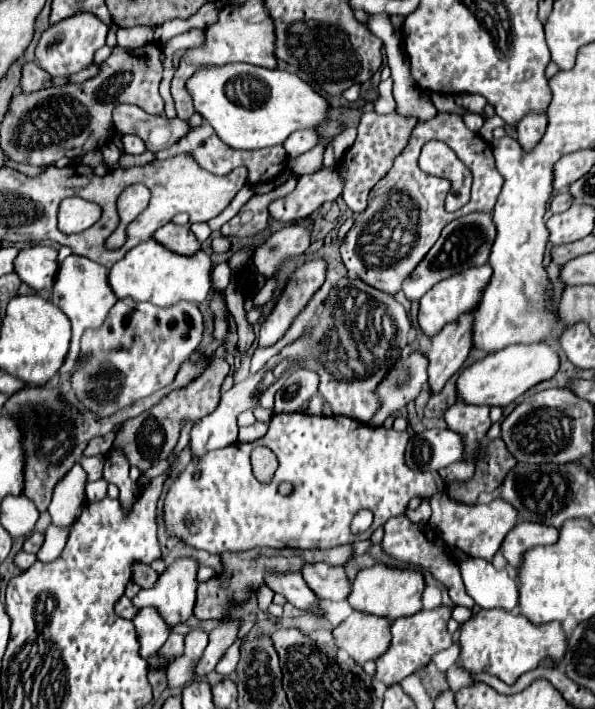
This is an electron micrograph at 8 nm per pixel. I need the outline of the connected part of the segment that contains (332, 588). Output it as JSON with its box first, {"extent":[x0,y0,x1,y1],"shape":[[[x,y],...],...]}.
{"extent":[301,562,349,600],"shape":[[[323,562],[303,564],[301,568],[307,586],[323,600],[345,600],[349,596],[349,580],[343,568],[329,566]]]}

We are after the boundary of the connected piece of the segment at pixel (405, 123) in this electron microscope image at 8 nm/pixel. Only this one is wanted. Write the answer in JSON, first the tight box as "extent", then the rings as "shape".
{"extent":[341,112,417,212],"shape":[[[367,112],[361,116],[359,126],[357,126],[357,140],[351,146],[351,154],[349,154],[349,150],[345,152],[343,172],[341,172],[343,180],[345,180],[343,200],[353,212],[363,212],[367,208],[367,196],[369,196],[371,188],[387,174],[387,170],[393,164],[393,158],[405,148],[407,138],[415,124],[417,124],[415,118],[403,118],[403,116],[397,116],[397,112],[387,114],[387,116]]]}

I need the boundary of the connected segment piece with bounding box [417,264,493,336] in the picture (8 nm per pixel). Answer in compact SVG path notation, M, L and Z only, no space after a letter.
M483 264L483 266L477 266L477 268L467 268L463 270L461 274L453 274L451 278L447 280L441 280L439 284L435 284L423 298L421 298L421 304L419 304L419 326L423 330L423 334L427 336L435 336L437 332L441 332L441 328L453 320L457 320L463 312L467 310L473 310L481 298L481 292L483 288L487 286L489 278L491 278L493 270L489 264Z

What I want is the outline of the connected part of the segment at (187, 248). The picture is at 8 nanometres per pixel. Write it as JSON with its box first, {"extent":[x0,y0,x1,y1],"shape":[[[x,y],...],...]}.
{"extent":[153,222,201,256],"shape":[[[173,222],[161,226],[161,228],[153,234],[153,238],[155,238],[159,244],[163,244],[165,248],[169,248],[171,252],[179,252],[179,254],[185,254],[185,256],[189,256],[189,254],[193,254],[193,252],[197,252],[197,250],[201,248],[201,244],[197,242],[195,234],[191,234],[191,232],[185,230],[185,228],[179,228],[179,226],[173,224]]]}

